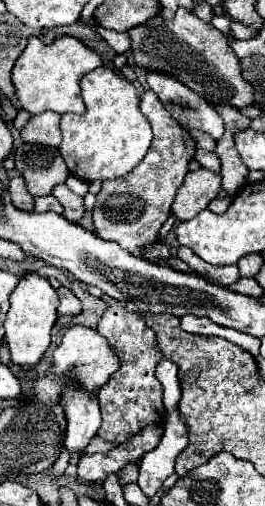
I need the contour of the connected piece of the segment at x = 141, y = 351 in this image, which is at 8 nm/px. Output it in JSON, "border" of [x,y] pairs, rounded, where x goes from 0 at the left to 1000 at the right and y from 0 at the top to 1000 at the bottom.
{"border":[[[453,599],[408,603],[370,638],[370,658],[408,670],[453,709],[453,733],[438,733],[370,773],[385,812],[385,840],[370,860],[415,875],[460,875],[536,844],[619,832],[611,761],[589,745],[589,721],[611,709],[611,698],[596,690],[589,658],[551,642],[543,626],[528,619],[483,615]]]}

